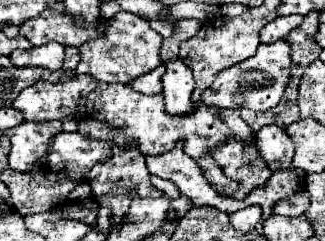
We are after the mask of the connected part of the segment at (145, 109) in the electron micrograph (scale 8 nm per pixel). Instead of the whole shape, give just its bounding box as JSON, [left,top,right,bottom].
[86,82,252,194]

